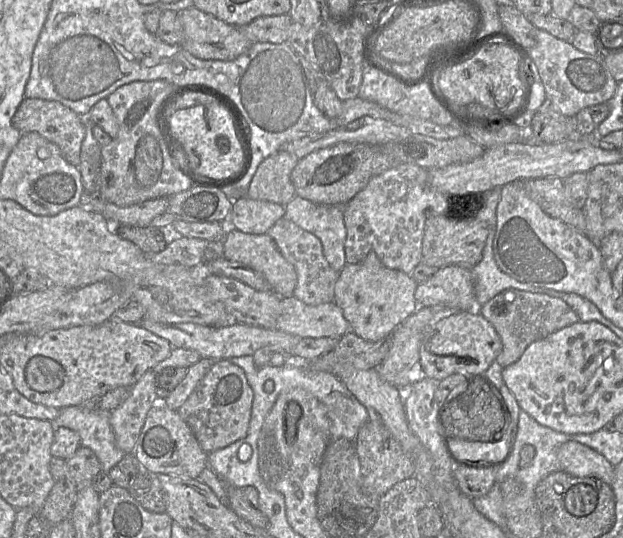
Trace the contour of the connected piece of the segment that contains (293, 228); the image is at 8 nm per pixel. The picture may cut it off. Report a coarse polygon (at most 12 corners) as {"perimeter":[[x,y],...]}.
{"perimeter":[[284,217],[266,234],[296,270],[292,296],[333,302],[339,272],[321,241]]}

